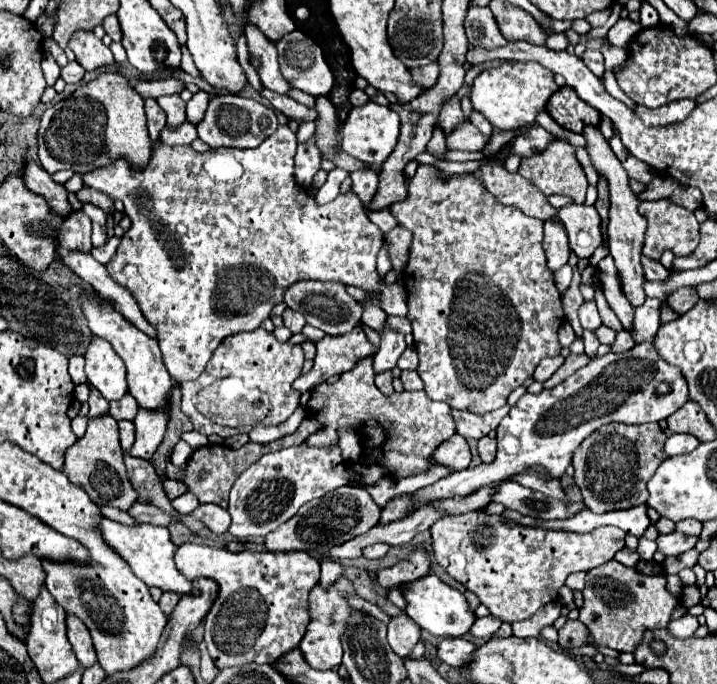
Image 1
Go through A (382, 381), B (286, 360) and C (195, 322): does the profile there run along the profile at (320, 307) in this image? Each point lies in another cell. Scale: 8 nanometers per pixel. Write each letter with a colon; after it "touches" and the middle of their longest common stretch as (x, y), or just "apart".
A: apart
B: apart
C: touches (314, 280)

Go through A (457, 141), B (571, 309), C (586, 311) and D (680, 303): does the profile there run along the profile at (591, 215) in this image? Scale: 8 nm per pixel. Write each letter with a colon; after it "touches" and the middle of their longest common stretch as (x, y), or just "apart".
A: apart
B: touches (575, 254)
C: apart
D: apart

